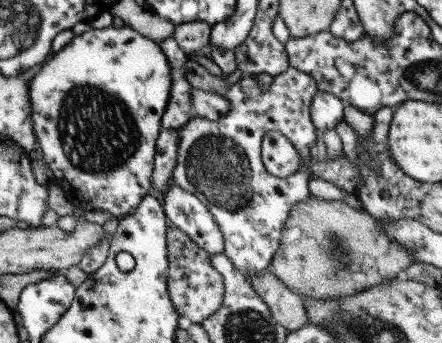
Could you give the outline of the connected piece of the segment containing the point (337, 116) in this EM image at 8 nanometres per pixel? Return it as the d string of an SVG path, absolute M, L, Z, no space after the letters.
M316 90L309 105L309 117L315 129L334 129L343 121L343 101L328 92Z

